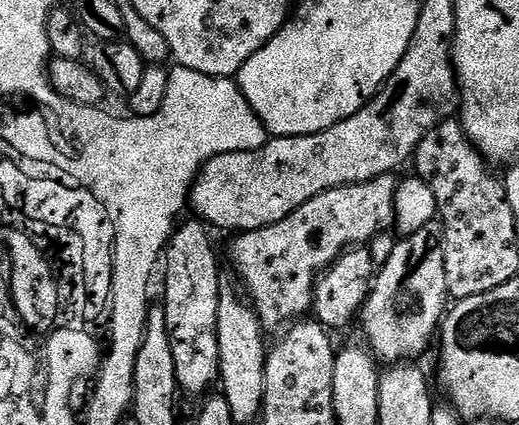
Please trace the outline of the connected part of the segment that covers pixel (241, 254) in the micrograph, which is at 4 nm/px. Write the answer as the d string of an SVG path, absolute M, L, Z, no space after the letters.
M395 173L383 174L369 182L359 182L353 186L339 186L330 192L322 192L306 200L302 208L290 212L286 220L261 230L240 232L233 237L236 238L232 242L232 266L237 274L235 277L242 283L252 307L256 309L261 326L284 328L303 319L312 309L312 293L316 287L318 275L327 270L336 261L336 257L343 254L345 250L363 247L371 238L378 237L387 226L391 227L395 223L398 185L396 177Z

